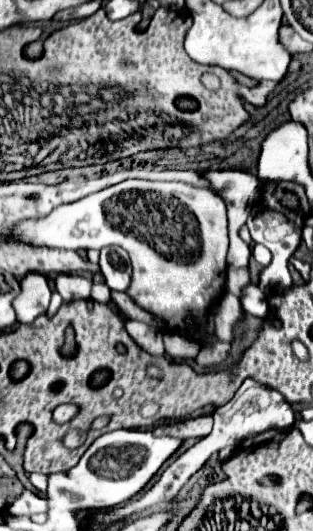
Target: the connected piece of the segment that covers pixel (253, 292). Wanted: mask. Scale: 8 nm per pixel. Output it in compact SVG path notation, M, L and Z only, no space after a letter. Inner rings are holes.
M254 284L246 286L244 288L244 296L240 297L240 301L244 311L252 316L258 316L258 318L264 318L266 312L268 312L268 302L266 302L266 296L262 294L262 290Z

